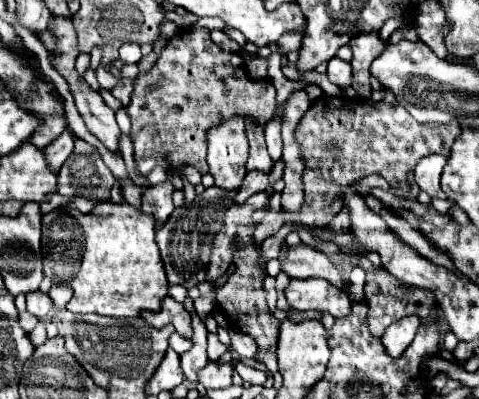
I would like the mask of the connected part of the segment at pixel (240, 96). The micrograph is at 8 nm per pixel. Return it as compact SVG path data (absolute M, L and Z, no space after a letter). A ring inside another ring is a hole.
M205 27L179 31L175 37L167 41L163 53L157 59L157 65L149 73L139 75L135 79L135 91L131 95L131 103L125 109L131 119L131 139L135 147L135 161L141 175L149 175L153 167L163 167L171 171L177 165L193 165L205 175L207 131L211 127L235 115L251 117L255 123L259 123L259 127L267 125L267 119L271 119L275 109L275 87L269 81L251 81L243 67L243 59L215 45L209 37L209 29Z

